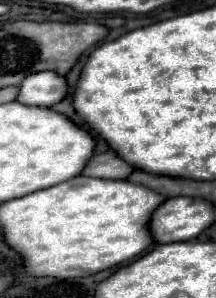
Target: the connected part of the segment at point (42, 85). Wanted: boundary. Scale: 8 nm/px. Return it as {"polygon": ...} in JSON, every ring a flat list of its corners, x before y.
{"polygon":[[36,72,18,86,16,102,28,106,54,106,66,96,66,80,54,72]]}

